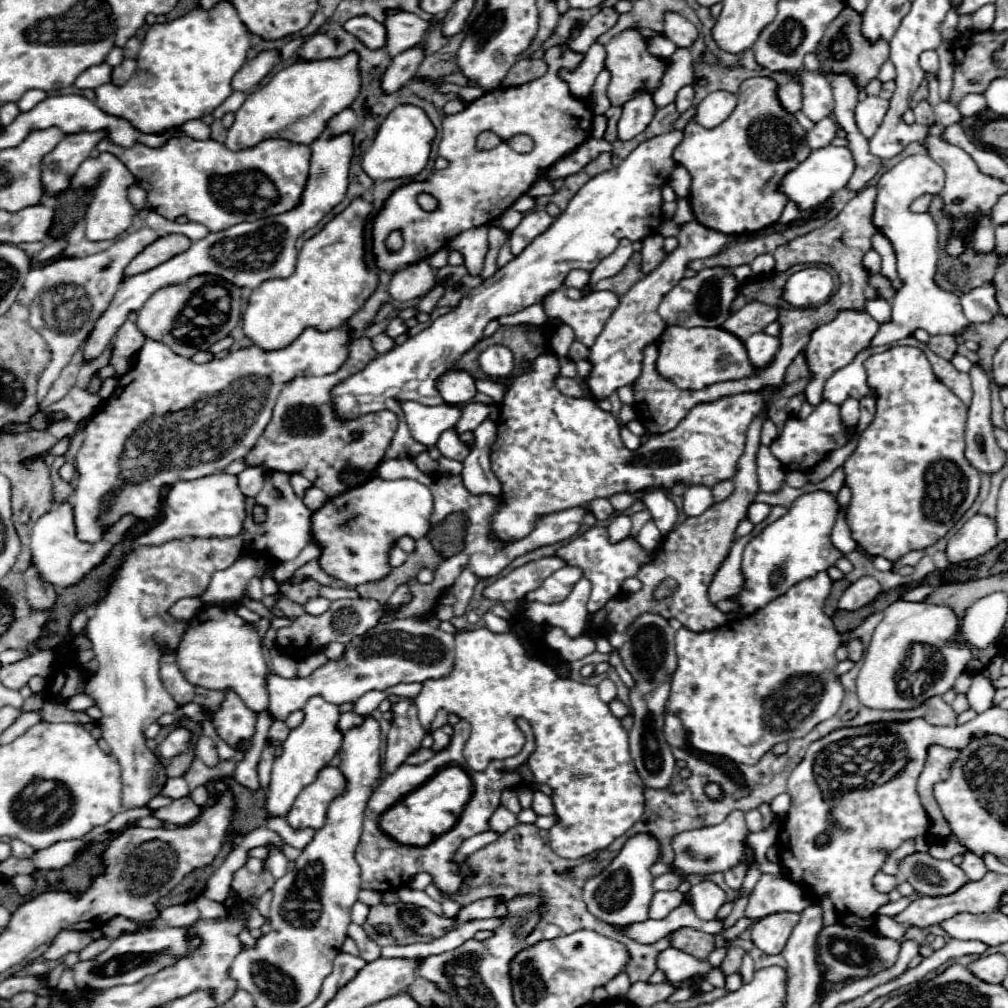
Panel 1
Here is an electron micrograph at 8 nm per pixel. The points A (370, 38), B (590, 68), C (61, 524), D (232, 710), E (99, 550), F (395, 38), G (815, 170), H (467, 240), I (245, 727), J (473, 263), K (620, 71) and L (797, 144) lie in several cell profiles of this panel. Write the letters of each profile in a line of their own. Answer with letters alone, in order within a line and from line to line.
A
B
C E
D I
F
G
H J
K
L

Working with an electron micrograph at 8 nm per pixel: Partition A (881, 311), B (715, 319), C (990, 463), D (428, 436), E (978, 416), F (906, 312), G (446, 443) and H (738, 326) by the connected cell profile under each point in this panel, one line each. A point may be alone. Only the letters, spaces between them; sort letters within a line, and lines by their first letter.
A
B
C E
D
F
G
H

